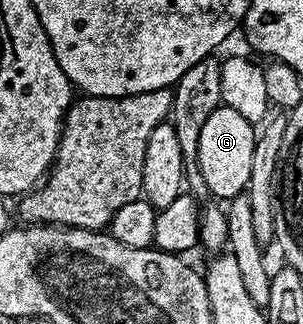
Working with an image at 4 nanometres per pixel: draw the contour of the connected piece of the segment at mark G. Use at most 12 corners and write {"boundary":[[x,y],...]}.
{"boundary":[[210,112],[198,139],[209,195],[247,191],[257,127]]}

